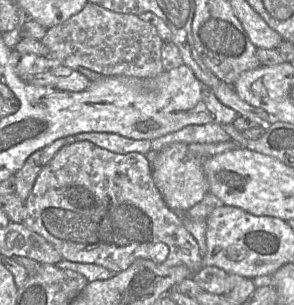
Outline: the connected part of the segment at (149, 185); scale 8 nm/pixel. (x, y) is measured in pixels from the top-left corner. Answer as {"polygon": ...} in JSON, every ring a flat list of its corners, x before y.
{"polygon":[[89,141,65,145,39,172,25,206,22,223,51,243,63,260,97,264,118,274,136,259,147,259,151,246,160,242,169,248,167,258,160,265,184,265,193,274,202,268,202,256,196,240,184,227,180,214,164,202,152,178,151,161,140,153,116,154]]}

